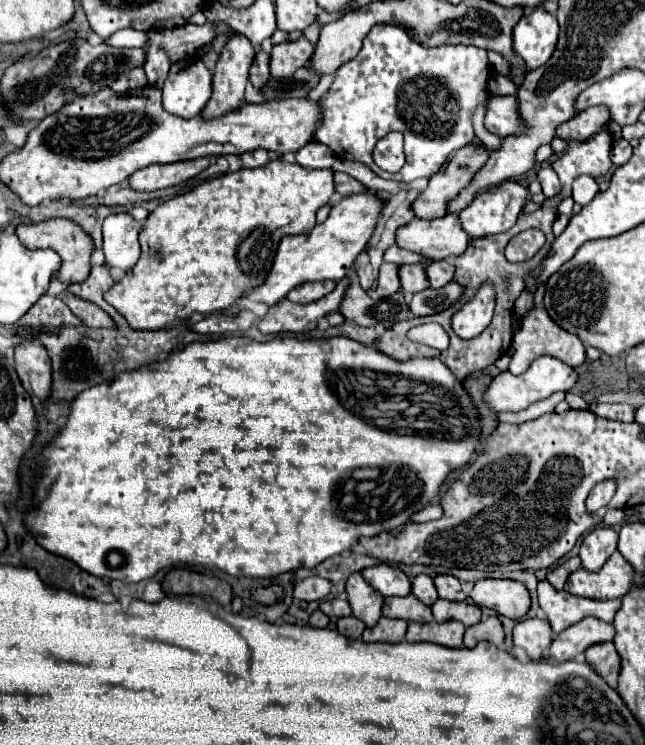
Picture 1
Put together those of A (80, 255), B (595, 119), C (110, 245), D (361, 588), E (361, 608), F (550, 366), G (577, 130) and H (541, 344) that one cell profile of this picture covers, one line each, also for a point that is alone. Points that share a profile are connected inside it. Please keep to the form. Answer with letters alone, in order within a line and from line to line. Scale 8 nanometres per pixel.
A
B G
C
D E
F
H

